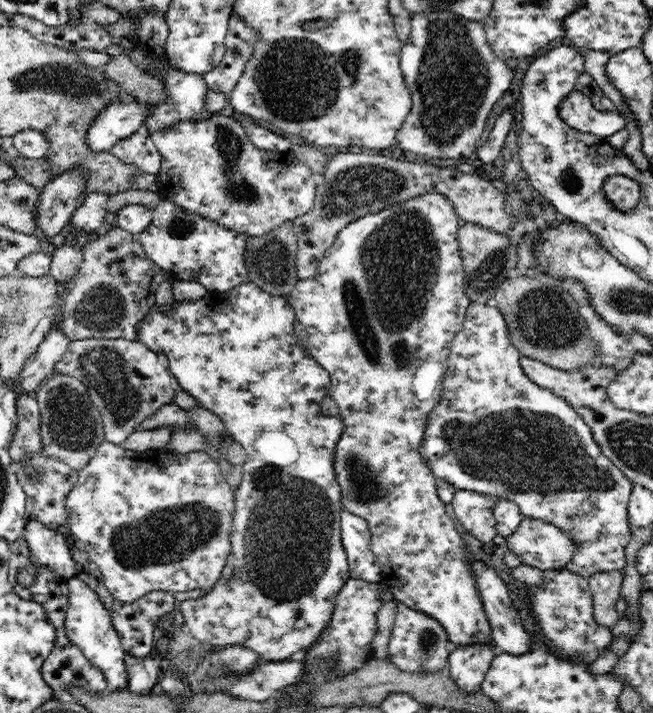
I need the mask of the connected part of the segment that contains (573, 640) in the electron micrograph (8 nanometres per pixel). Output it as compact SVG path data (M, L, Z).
M565 568L544 570L544 582L532 592L532 610L536 614L536 622L542 628L546 640L552 642L556 652L570 658L580 658L587 666L594 662L596 656L610 646L612 631L600 626L595 621L593 594L586 576L574 574Z

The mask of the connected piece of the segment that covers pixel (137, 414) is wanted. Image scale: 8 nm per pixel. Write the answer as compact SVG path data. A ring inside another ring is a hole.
M124 338L72 340L68 343L68 348L66 348L60 362L56 362L56 366L53 367L53 373L74 377L84 384L94 406L96 406L103 418L105 440L116 445L123 445L126 438L132 432L136 432L136 426L140 426L140 422L144 422L144 418L148 418L150 414L160 410L160 406L164 406L165 403L174 403L176 390L181 388L169 371L168 361L163 353L150 350L138 340L129 341Z

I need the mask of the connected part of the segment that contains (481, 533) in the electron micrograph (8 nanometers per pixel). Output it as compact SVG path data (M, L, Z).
M457 490L451 504L456 518L473 537L487 543L497 535L493 513L495 497L472 490Z

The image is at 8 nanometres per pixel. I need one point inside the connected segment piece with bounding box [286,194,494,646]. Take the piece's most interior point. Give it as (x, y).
(399, 271)

